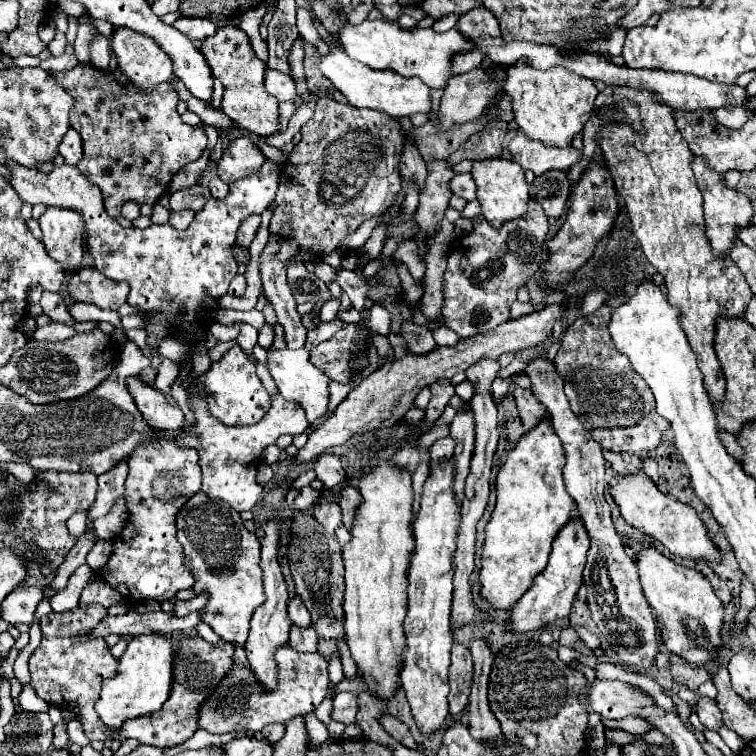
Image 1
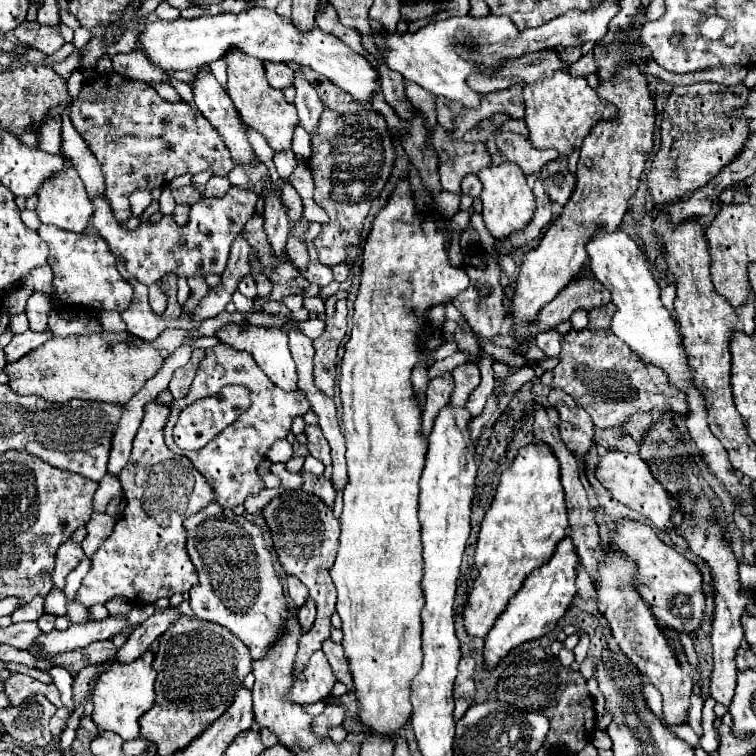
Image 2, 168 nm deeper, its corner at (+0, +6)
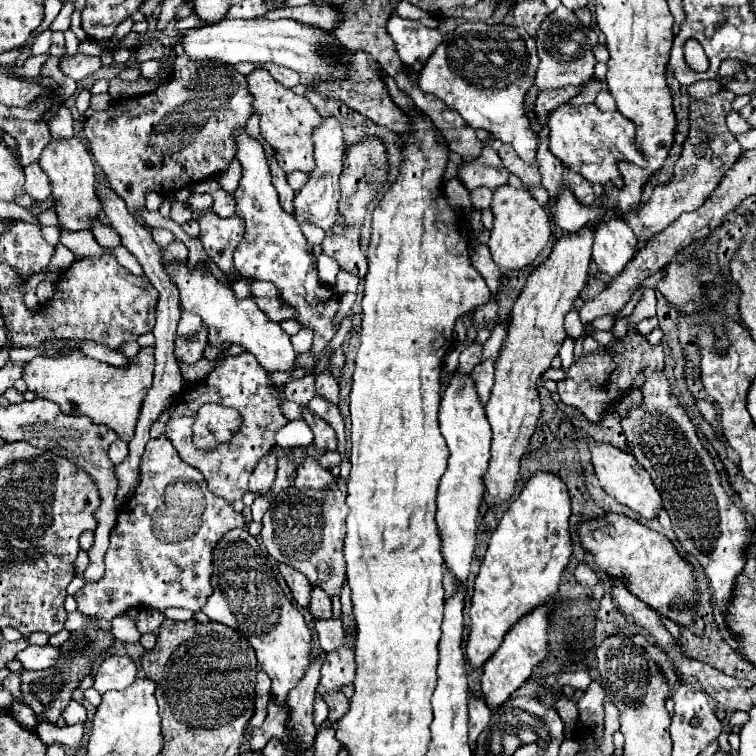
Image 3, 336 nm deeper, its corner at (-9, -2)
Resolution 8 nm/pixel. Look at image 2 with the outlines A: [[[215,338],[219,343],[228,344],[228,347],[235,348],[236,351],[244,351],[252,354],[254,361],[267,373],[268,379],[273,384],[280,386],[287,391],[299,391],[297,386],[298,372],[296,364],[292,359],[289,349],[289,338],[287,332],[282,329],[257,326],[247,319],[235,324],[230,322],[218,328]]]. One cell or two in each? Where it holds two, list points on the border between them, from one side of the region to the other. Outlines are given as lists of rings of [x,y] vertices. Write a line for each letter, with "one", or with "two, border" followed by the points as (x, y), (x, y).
A: one

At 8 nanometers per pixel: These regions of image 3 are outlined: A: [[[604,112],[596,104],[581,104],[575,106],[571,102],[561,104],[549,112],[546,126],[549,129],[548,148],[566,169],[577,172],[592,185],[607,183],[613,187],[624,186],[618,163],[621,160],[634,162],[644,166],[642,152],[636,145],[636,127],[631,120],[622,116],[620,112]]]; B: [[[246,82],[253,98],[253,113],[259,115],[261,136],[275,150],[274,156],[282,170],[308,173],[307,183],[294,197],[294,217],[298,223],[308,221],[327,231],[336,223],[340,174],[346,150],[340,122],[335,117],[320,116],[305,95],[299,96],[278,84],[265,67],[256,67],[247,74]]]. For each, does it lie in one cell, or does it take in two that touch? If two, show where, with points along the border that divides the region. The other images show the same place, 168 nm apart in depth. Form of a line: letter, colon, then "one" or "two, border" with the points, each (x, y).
A: one
B: two, border (322, 117), (320, 123), (311, 131), (315, 165), (309, 173)

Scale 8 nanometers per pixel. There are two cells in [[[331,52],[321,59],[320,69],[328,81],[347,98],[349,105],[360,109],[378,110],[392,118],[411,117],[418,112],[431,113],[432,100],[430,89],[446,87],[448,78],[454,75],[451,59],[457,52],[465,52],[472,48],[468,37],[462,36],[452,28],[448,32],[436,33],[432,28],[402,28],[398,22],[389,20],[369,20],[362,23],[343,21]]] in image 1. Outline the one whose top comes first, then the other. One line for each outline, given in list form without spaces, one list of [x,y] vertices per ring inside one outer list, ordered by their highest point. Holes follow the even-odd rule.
[[[368,17],[357,24],[343,21],[334,40],[333,47],[343,50],[351,60],[363,62],[376,70],[389,69],[402,76],[417,76],[430,89],[446,87],[446,81],[454,75],[451,66],[452,57],[457,52],[465,52],[472,48],[470,39],[462,36],[455,28],[448,32],[436,33],[432,28],[406,29],[398,22],[387,19],[369,20]]]
[[[331,49],[328,55],[321,59],[320,67],[323,76],[332,82],[340,93],[347,98],[349,105],[360,109],[378,110],[388,114],[392,118],[411,117],[418,112],[431,113],[432,100],[430,100],[430,88],[417,76],[406,77],[397,74],[394,70],[372,69],[363,62],[351,60],[343,50]]]

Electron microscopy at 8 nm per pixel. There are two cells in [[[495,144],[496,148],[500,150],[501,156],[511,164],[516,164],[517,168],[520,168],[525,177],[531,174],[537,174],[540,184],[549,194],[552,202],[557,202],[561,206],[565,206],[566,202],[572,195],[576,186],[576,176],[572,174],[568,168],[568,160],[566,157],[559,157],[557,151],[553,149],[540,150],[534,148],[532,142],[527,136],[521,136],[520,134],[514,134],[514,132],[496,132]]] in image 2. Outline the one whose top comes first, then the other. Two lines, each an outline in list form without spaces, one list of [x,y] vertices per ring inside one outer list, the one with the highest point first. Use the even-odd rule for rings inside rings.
[[[496,132],[495,144],[501,156],[511,164],[516,164],[525,177],[540,173],[540,169],[547,162],[557,160],[558,152],[553,149],[540,150],[534,148],[527,136],[514,134],[514,132]]]
[[[566,157],[547,162],[537,176],[546,193],[549,194],[550,200],[565,206],[575,190],[577,181],[575,174],[572,174],[568,168]]]

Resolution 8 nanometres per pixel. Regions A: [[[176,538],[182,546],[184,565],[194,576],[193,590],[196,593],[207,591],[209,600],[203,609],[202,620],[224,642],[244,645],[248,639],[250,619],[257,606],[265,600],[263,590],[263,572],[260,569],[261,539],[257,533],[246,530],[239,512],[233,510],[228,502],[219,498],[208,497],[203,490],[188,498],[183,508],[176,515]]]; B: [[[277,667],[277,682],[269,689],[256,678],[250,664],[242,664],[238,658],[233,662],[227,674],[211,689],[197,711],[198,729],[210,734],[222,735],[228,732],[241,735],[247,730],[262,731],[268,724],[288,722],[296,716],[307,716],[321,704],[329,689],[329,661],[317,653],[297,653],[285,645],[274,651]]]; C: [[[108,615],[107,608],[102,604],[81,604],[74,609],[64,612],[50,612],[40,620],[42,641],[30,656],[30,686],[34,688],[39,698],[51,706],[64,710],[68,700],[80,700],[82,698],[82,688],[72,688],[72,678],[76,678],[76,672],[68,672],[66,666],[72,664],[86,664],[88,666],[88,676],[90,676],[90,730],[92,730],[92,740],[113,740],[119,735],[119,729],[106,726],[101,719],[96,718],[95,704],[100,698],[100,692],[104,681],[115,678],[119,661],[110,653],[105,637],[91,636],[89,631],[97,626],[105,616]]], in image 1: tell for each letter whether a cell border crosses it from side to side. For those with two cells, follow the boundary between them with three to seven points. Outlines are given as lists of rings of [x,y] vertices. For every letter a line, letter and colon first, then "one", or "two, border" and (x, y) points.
A: one
B: one
C: one

